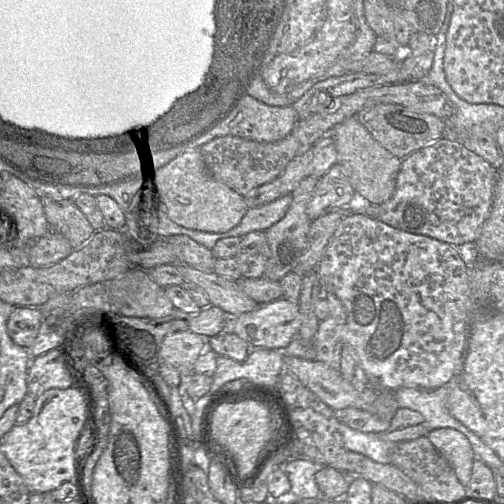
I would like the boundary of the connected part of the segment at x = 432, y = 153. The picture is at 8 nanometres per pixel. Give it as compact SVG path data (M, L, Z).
M442 137L402 160L394 194L387 202L374 205L373 218L450 245L474 243L490 214L496 180L497 170L487 161Z

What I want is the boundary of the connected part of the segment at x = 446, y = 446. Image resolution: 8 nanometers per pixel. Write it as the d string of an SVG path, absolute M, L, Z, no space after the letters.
M438 428L430 431L427 438L452 467L460 483L466 487L474 463L474 452L466 436L451 428Z

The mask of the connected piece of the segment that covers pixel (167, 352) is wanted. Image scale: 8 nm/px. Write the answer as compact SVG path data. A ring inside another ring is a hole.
M179 331L179 332L171 333L164 338L161 345L160 353L159 353L159 360L155 364L161 364L161 363L168 364L173 368L175 368L180 373L181 378L187 377L191 373L193 373L194 365L198 357L207 348L208 338L211 338L211 337L203 337L191 331Z

